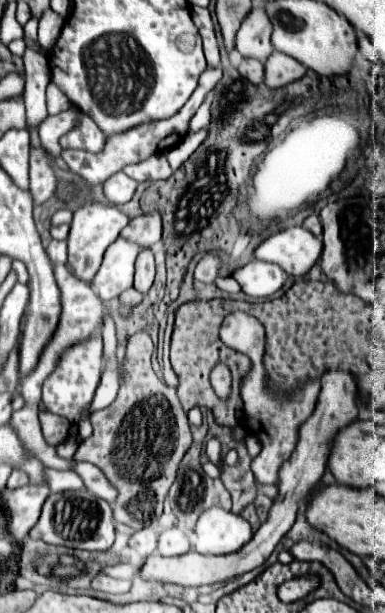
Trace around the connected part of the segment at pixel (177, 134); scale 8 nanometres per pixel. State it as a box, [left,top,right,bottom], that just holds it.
[64,69,220,187]

